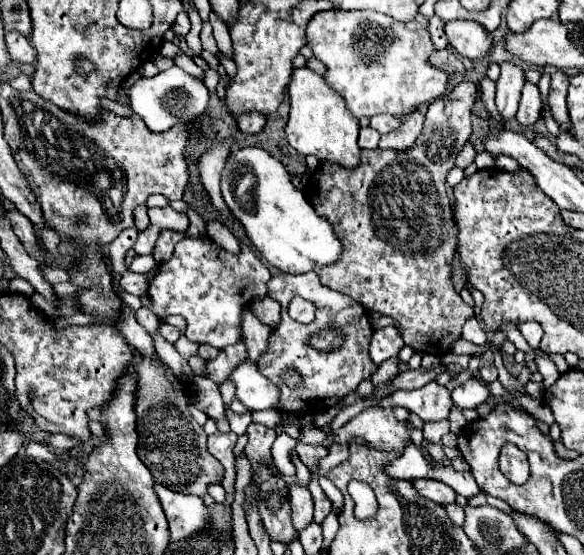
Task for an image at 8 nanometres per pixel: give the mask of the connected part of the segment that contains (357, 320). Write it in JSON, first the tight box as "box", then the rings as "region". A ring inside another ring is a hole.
{"box":[258,273,376,413],"region":[[[278,273],[268,281],[268,295],[276,299],[282,305],[280,311],[280,323],[272,329],[272,335],[268,339],[268,349],[260,355],[258,359],[258,371],[272,381],[278,391],[278,411],[282,413],[310,413],[314,409],[328,409],[334,403],[340,401],[340,397],[348,389],[356,389],[362,379],[370,379],[370,375],[376,371],[376,365],[372,363],[368,355],[368,343],[372,337],[372,325],[370,325],[370,315],[366,313],[364,307],[354,303],[348,295],[336,293],[328,287],[324,287],[318,279],[316,273],[304,273],[304,275],[290,275],[290,273]],[[300,295],[302,299],[310,301],[316,307],[316,319],[308,325],[292,321],[288,317],[288,303],[292,297]],[[322,325],[338,325],[344,335],[346,343],[342,349],[330,351],[330,353],[320,353],[312,347],[308,347],[308,337],[316,333]],[[284,369],[296,369],[304,377],[304,385],[298,389],[290,389],[288,385],[282,383],[280,373]]]}

